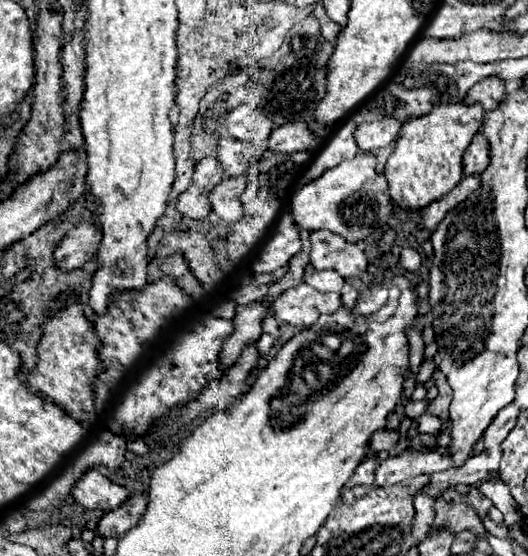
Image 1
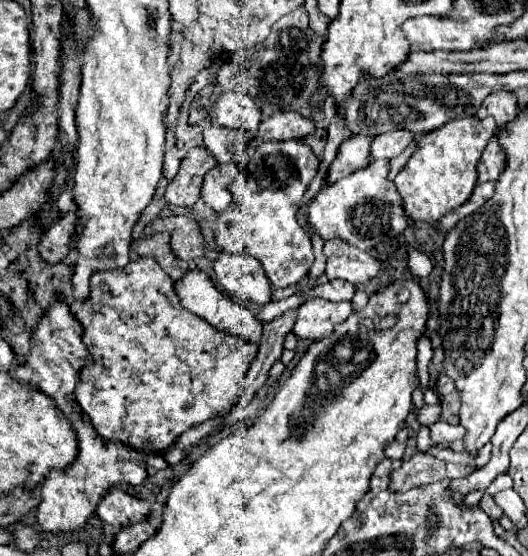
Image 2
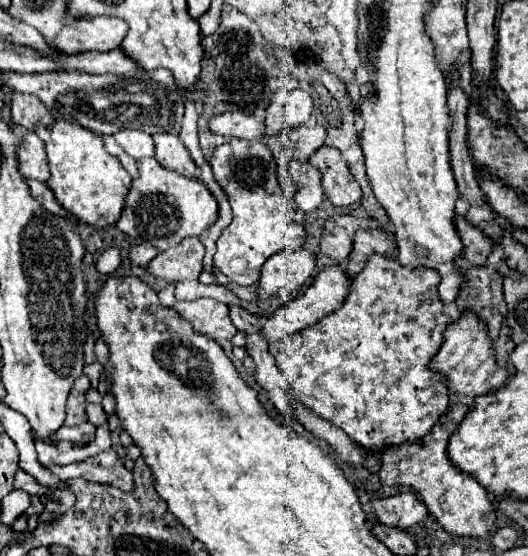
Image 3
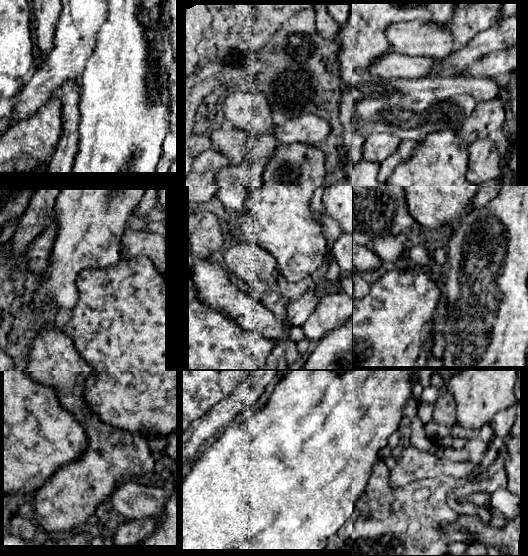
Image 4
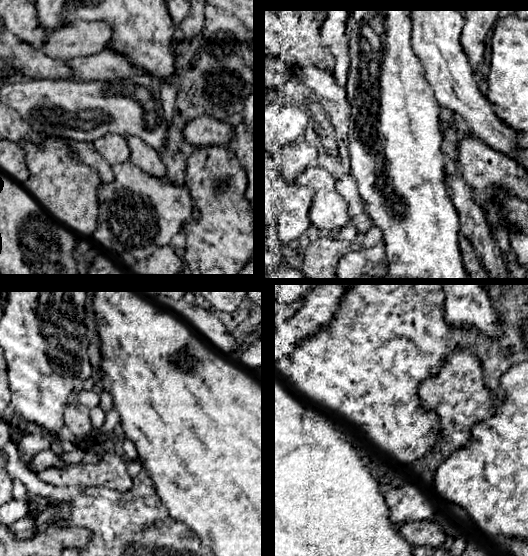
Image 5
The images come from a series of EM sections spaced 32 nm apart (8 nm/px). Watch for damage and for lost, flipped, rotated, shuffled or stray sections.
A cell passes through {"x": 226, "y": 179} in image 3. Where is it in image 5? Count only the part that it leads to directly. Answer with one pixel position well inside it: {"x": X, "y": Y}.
{"x": 216, "y": 247}

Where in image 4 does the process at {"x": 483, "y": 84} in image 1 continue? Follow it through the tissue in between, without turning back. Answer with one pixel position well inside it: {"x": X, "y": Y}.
{"x": 489, "y": 116}

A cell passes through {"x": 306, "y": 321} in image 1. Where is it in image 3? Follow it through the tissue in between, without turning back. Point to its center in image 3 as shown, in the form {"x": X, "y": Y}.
{"x": 210, "y": 318}

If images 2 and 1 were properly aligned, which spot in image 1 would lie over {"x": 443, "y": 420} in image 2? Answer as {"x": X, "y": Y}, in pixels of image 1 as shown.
{"x": 434, "y": 413}

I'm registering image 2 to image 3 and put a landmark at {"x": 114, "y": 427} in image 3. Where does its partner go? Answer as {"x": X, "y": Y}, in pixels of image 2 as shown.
{"x": 413, "y": 427}

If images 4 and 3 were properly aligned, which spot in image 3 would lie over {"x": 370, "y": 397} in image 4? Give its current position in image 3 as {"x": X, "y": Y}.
{"x": 148, "y": 399}

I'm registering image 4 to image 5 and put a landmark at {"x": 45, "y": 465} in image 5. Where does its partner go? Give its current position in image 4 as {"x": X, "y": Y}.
{"x": 475, "y": 456}

